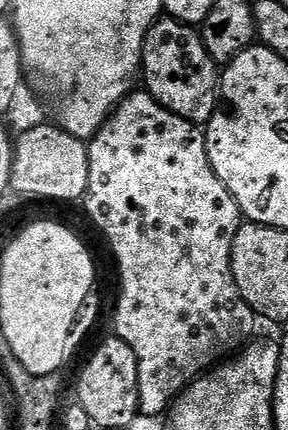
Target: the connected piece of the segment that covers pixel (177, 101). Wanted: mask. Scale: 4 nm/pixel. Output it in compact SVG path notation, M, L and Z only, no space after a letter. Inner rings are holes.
M168 17L158 19L145 38L141 65L144 90L159 105L192 123L208 124L219 106L219 65L207 53L196 26Z

